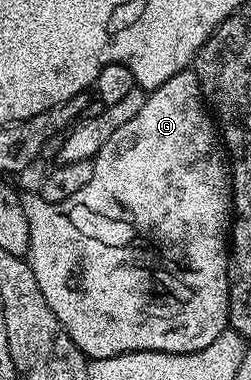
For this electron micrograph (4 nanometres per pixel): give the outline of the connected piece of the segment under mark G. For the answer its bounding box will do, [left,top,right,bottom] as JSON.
[21,68,231,360]

